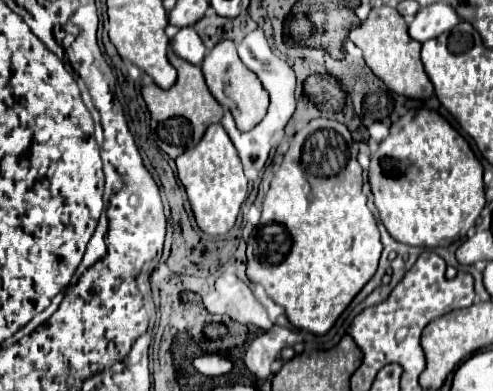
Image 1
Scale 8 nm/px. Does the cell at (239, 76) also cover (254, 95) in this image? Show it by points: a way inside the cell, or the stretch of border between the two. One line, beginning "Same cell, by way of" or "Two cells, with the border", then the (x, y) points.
Same cell, by way of (246, 86)

